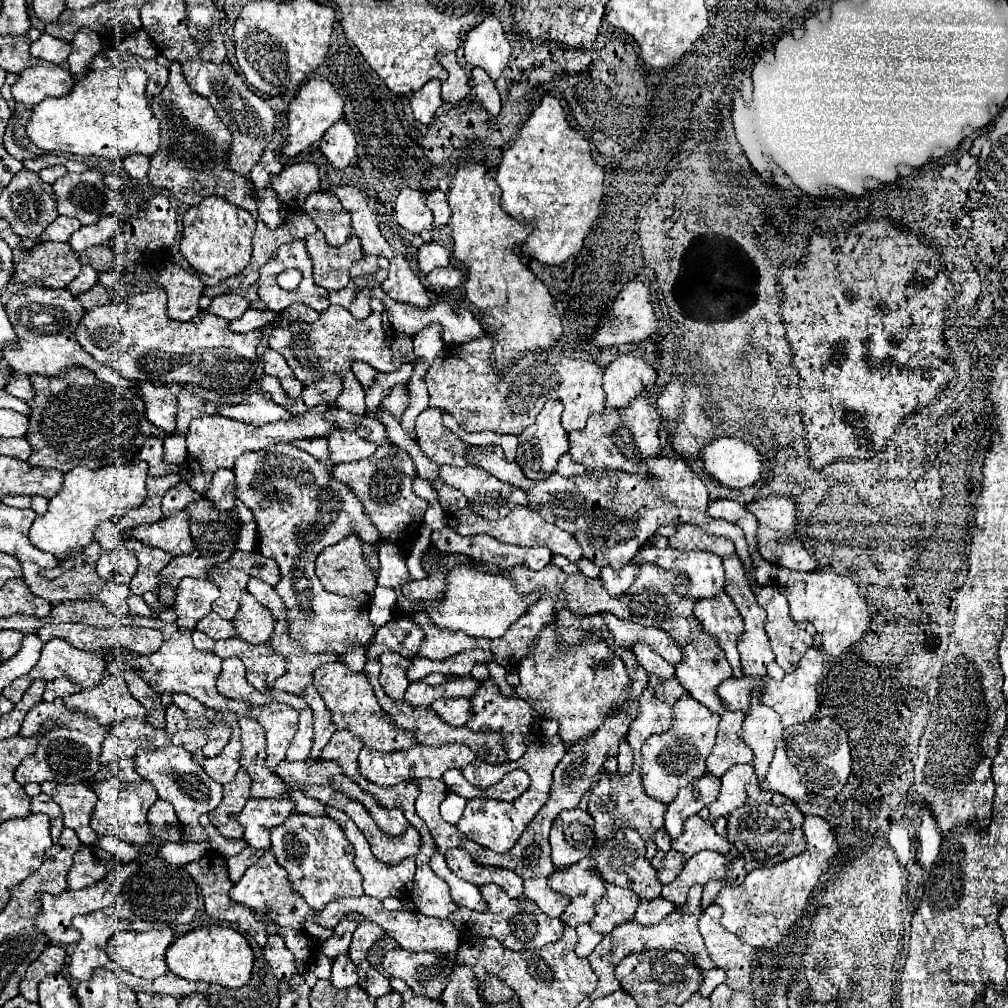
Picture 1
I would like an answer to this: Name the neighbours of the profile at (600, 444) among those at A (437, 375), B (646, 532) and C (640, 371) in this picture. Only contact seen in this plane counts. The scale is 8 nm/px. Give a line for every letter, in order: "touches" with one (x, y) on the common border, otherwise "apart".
A: touches (586, 421)
B: touches (625, 471)
C: touches (627, 405)

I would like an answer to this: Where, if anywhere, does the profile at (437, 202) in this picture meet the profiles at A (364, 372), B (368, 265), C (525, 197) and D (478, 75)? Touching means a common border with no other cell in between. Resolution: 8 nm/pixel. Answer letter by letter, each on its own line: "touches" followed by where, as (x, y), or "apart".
A: apart
B: apart
C: apart
D: apart

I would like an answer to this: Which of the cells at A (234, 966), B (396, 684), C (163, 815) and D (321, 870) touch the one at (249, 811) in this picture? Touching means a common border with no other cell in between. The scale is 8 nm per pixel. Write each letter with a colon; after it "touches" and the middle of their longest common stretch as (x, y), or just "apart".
A: apart
B: apart
C: apart
D: touches (276, 826)

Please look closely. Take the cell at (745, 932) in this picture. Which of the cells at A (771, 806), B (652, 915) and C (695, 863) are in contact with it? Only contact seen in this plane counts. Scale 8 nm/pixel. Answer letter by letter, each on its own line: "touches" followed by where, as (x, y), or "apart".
A: touches (789, 857)
B: apart
C: touches (738, 884)

